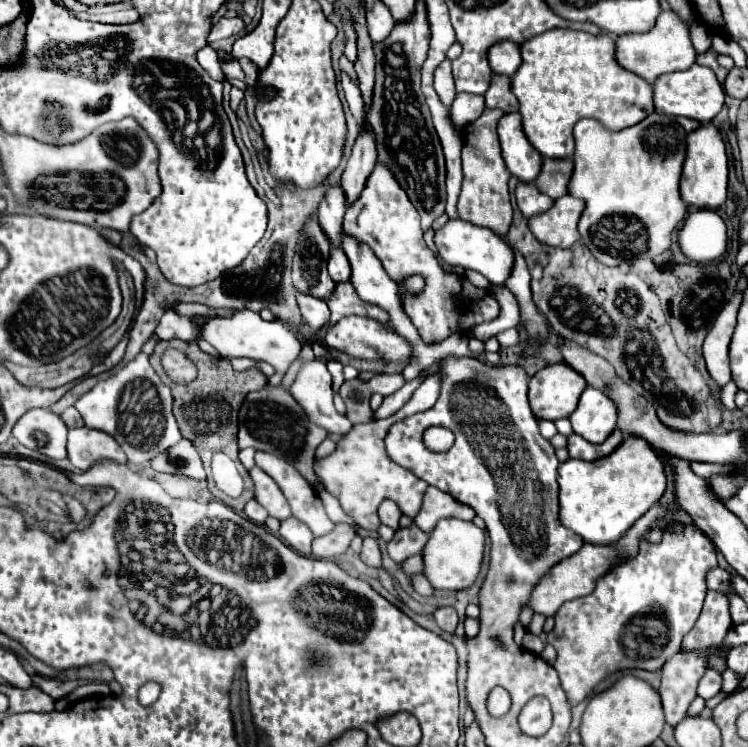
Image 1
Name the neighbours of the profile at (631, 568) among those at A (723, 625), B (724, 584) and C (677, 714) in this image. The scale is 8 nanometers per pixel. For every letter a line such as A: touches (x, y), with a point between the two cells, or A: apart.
A: touches (695, 622)
B: touches (707, 576)
C: touches (670, 659)

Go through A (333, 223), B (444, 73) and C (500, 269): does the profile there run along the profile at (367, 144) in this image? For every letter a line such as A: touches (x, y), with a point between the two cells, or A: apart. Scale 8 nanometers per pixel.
A: touches (343, 194)
B: apart
C: apart

